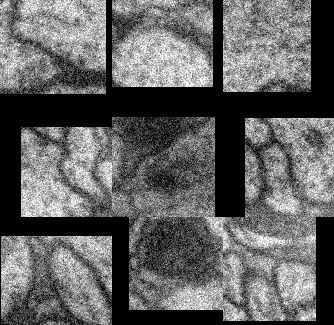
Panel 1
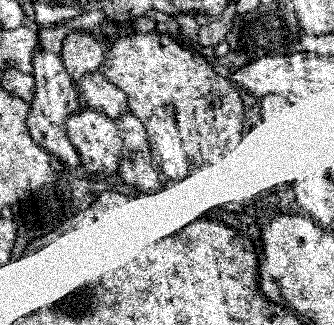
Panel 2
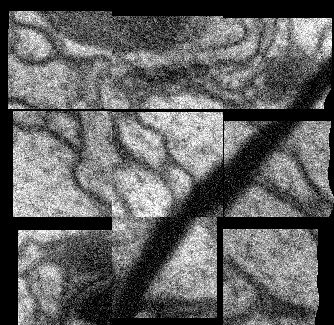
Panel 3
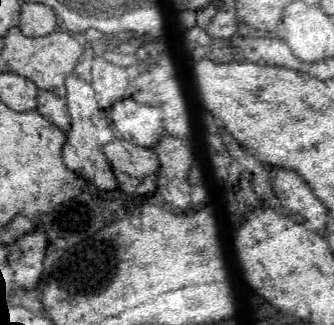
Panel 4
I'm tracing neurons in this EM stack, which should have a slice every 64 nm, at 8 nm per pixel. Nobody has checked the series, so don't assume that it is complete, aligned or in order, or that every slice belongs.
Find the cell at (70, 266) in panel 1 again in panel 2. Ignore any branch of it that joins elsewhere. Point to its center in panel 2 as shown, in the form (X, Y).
(319, 195)

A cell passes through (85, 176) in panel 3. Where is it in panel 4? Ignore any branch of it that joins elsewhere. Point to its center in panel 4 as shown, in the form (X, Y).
(83, 154)

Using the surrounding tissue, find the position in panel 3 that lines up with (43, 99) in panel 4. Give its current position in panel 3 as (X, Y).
(56, 120)

